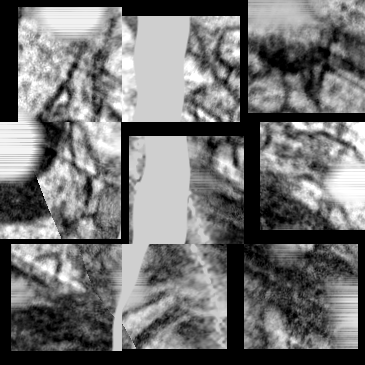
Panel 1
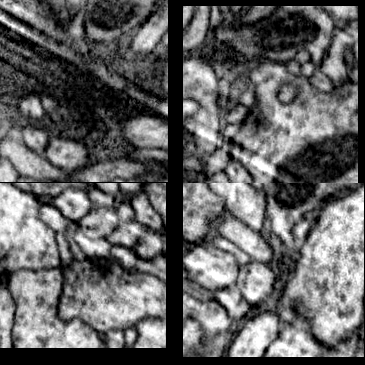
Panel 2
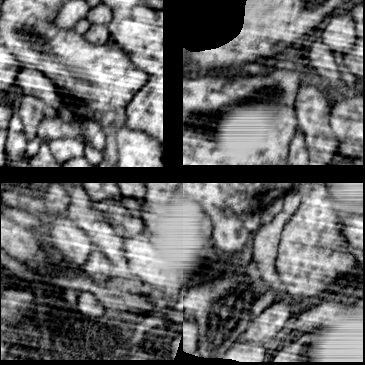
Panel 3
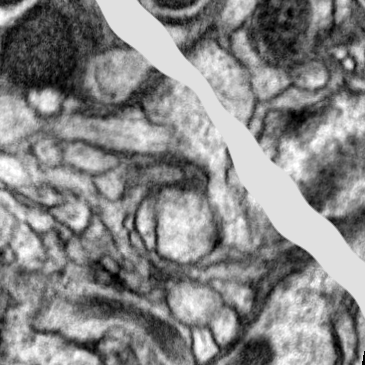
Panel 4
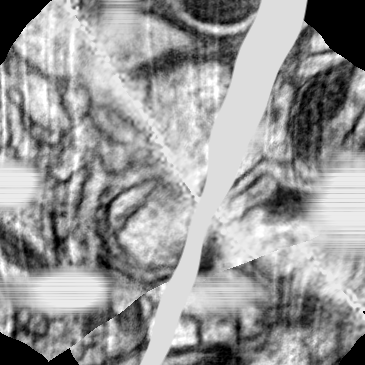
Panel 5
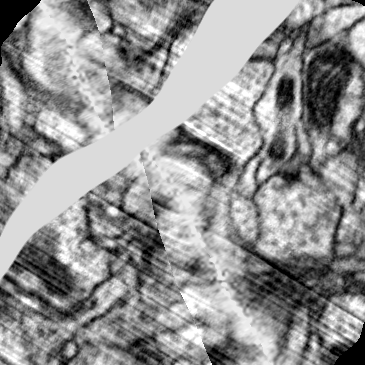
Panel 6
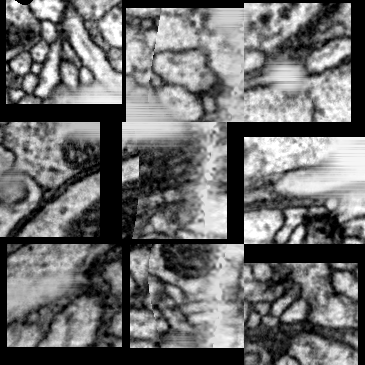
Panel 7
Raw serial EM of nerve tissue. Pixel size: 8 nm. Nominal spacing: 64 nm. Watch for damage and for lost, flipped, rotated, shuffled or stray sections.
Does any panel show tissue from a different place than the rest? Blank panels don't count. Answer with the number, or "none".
7

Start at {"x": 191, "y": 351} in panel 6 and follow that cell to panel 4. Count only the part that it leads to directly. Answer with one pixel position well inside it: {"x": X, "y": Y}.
{"x": 189, "y": 303}

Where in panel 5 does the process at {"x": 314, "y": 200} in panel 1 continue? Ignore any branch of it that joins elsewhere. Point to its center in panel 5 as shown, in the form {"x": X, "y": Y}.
{"x": 109, "y": 122}

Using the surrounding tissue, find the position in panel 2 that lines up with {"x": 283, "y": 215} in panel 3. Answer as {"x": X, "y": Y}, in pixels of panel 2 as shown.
{"x": 231, "y": 120}

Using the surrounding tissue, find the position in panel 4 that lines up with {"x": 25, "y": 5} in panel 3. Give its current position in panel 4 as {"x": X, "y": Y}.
{"x": 175, "y": 363}

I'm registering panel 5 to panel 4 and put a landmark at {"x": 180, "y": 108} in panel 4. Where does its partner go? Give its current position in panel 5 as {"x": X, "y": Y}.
{"x": 181, "y": 107}

